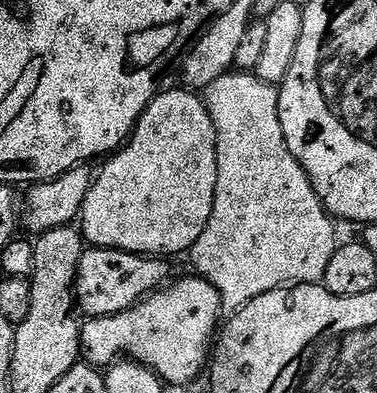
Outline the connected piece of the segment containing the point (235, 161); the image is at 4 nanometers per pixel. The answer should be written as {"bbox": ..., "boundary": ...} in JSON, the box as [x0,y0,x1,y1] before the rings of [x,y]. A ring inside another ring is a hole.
{"bbox":[188,71,340,315],"boundary":[[[231,71],[226,73],[216,83],[212,83],[204,90],[204,100],[208,111],[212,115],[212,123],[216,131],[216,151],[218,152],[218,178],[216,179],[216,199],[214,210],[208,219],[208,227],[196,239],[196,243],[190,249],[188,260],[194,264],[193,272],[212,284],[220,291],[222,296],[222,312],[233,315],[246,306],[252,299],[264,295],[268,291],[285,289],[292,285],[317,285],[323,280],[328,271],[328,263],[332,263],[332,255],[336,255],[340,244],[338,233],[334,230],[335,218],[326,212],[314,185],[310,181],[310,175],[306,168],[298,162],[288,149],[288,143],[284,139],[284,131],[281,127],[281,113],[278,110],[278,89],[275,86],[264,83],[257,75],[250,71]]]}

